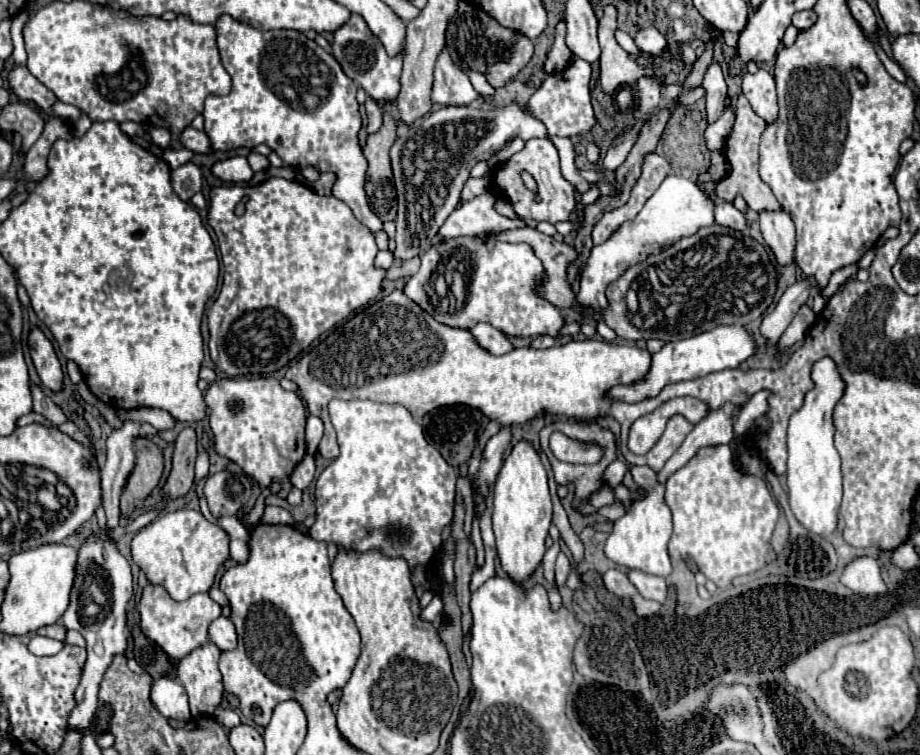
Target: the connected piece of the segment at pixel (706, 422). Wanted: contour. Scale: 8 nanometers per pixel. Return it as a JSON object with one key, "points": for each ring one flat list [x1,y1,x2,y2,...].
{"points":[[726,404,722,410,712,412,706,418,702,418,696,424,696,428,686,436,686,440,682,442,682,446,676,450,676,454,656,474,658,482,664,484,676,470,680,470,682,466,686,466,688,460,694,458,694,454,700,448,728,444,732,440,732,424,734,424,736,416,738,416,738,408,734,404]]}

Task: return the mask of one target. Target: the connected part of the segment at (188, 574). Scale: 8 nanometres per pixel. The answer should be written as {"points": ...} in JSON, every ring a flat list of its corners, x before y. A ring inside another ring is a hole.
{"points":[[182,508,176,512,166,512,142,528,132,540,132,558,144,570,144,574,150,582,164,586,174,600,186,600,192,594,208,592,212,588,218,568,230,558,228,546,230,546,230,536,222,526,206,520,200,510]]}

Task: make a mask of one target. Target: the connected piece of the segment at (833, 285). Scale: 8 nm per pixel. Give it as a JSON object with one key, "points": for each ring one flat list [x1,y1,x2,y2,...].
{"points":[[851,264,834,272,832,277,830,277,828,285,822,289,822,296,824,299,828,301,833,296,833,294,838,291,839,287,841,287,841,285,843,286,849,277,851,278,853,274,857,273,857,271,857,264]]}

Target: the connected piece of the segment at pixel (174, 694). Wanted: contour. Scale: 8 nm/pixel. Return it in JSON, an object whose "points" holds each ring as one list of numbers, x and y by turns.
{"points":[[164,676,152,684,150,702,166,718,189,721,192,717,188,710,188,696,184,686,172,678]]}

